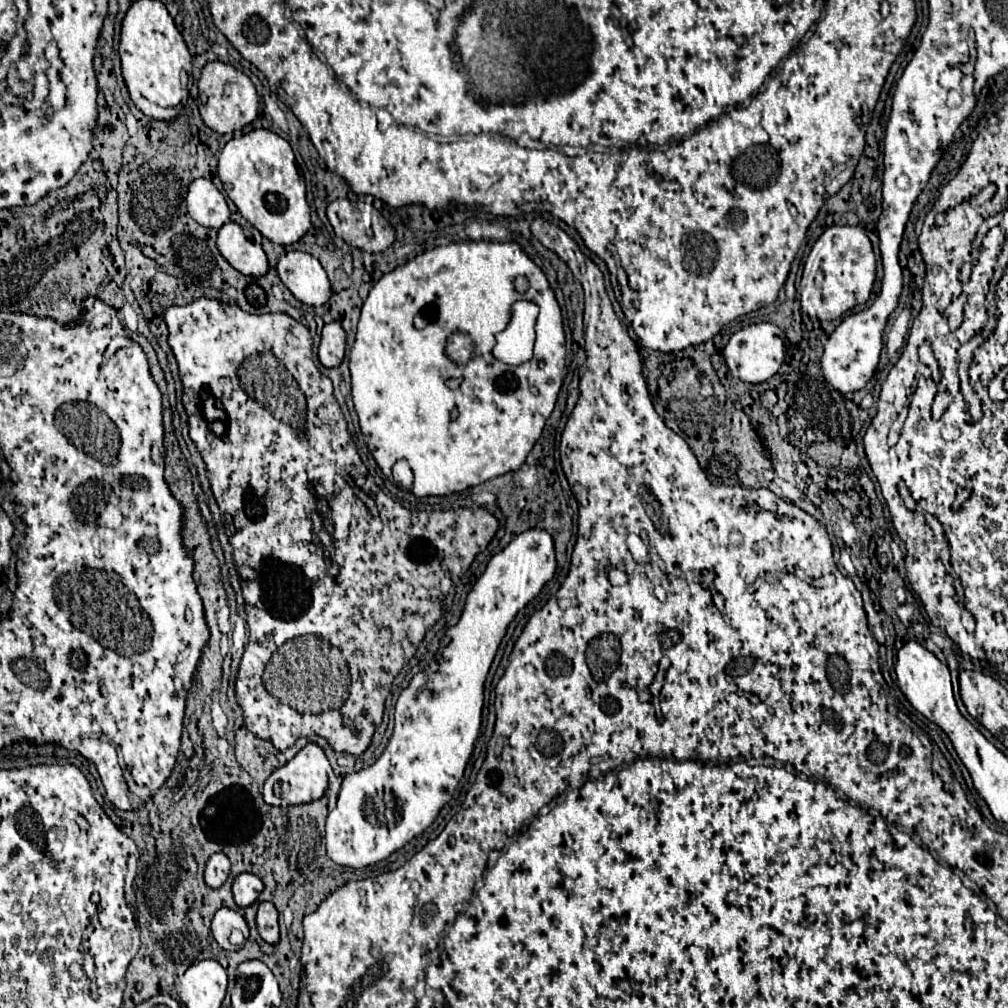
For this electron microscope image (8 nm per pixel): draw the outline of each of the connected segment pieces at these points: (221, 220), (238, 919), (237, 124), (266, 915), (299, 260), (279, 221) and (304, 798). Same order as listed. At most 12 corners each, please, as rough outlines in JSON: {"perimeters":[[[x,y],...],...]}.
{"perimeters":[[[206,178],[188,188],[190,216],[208,228],[222,228],[230,208]],[[222,906],[212,918],[212,934],[224,950],[232,930],[248,936],[242,914]],[[218,60],[198,80],[200,116],[234,134],[258,116],[252,80]],[[260,902],[258,934],[268,944],[278,942],[278,910]],[[288,252],[278,276],[294,298],[324,306],[328,276],[312,254]],[[252,130],[218,176],[270,242],[310,230],[306,184],[282,136]],[[308,742],[264,782],[264,802],[318,800],[330,762]]]}

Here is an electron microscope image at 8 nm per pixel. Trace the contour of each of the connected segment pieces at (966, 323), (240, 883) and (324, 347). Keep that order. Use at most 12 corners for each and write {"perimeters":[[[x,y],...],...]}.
{"perimeters":[[[966,306],[961,331],[970,341],[987,320],[988,306]],[[254,874],[234,878],[232,892],[238,906],[250,906],[264,884]],[[338,322],[322,328],[318,360],[326,368],[340,366],[346,332]]]}

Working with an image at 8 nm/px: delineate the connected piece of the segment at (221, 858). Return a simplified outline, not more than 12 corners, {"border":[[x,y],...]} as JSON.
{"border":[[216,852],[208,858],[204,882],[218,888],[226,882],[230,860]]}

